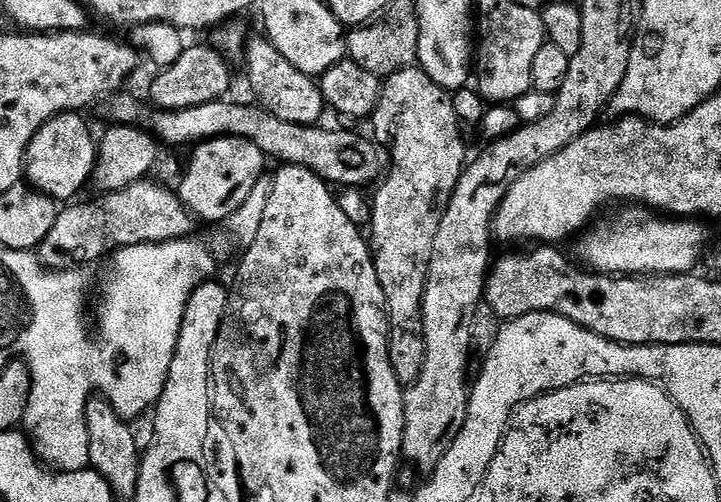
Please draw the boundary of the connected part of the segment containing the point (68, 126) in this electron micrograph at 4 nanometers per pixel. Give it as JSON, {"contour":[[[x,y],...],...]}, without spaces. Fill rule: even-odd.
{"contour":[[[61,112],[34,134],[28,152],[24,155],[24,176],[27,183],[57,202],[75,201],[79,197],[76,195],[84,187],[87,189],[92,179],[98,140],[95,135],[92,137],[92,132],[82,117],[83,115],[74,112]]]}

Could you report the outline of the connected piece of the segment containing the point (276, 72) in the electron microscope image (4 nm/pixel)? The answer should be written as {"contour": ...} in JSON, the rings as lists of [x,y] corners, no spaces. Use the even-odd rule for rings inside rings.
{"contour":[[[266,38],[260,40],[249,39],[246,44],[248,56],[248,84],[252,87],[255,103],[265,108],[274,118],[282,118],[286,122],[295,124],[321,123],[320,115],[326,112],[324,96],[320,93],[319,83],[313,77],[302,74],[298,66],[290,66],[282,54]]]}

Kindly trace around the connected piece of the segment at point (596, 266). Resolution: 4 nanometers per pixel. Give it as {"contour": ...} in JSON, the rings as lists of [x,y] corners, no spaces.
{"contour":[[[643,206],[621,208],[624,209],[617,216],[612,216],[601,224],[593,223],[579,237],[580,256],[589,269],[614,276],[643,276],[661,272],[690,272],[697,267],[695,264],[704,252],[704,228],[700,225],[703,223],[692,218],[665,218],[663,215],[653,214]]]}

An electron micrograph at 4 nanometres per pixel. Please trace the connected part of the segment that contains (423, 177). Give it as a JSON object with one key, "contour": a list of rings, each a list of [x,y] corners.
{"contour":[[[403,68],[383,77],[380,97],[370,117],[373,132],[371,135],[375,143],[386,153],[386,171],[374,188],[376,197],[372,200],[370,247],[378,282],[384,295],[384,310],[390,325],[390,366],[404,386],[413,384],[422,372],[424,331],[420,315],[422,294],[426,288],[426,274],[430,270],[430,250],[434,250],[434,237],[438,234],[442,214],[446,214],[446,206],[454,194],[461,174],[464,173],[466,163],[464,140],[460,137],[460,120],[456,117],[456,104],[452,101],[452,96],[453,93],[449,89],[438,86],[438,82],[434,82],[434,78],[430,78],[430,74],[426,74],[423,68]]]}

